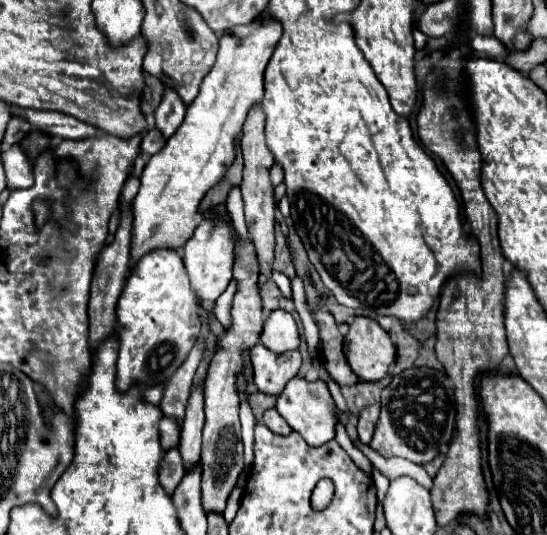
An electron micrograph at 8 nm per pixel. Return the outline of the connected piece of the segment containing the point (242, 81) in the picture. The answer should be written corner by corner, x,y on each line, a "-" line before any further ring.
268,19
268,21
264,21
264,25
242,25
236,29
228,29
228,33
224,33
220,37
216,63
210,69
210,73
204,77
198,97
188,105
186,117
184,117
182,125
178,127
178,131
166,141
162,151
152,155
152,159
148,161
148,165
144,167
144,173
140,177
140,189
130,205
130,211
134,215
132,249
130,249
132,263
136,263
138,257
142,257
144,253
148,253
152,249
160,249
160,247
180,249
186,243
186,239
192,235
192,231
196,229
198,203
202,201
202,197
208,189
212,189
226,177
226,171
230,169
230,165
236,159
236,137
242,131
248,111
254,105
262,103
264,69
280,39
280,33
282,33
280,23

